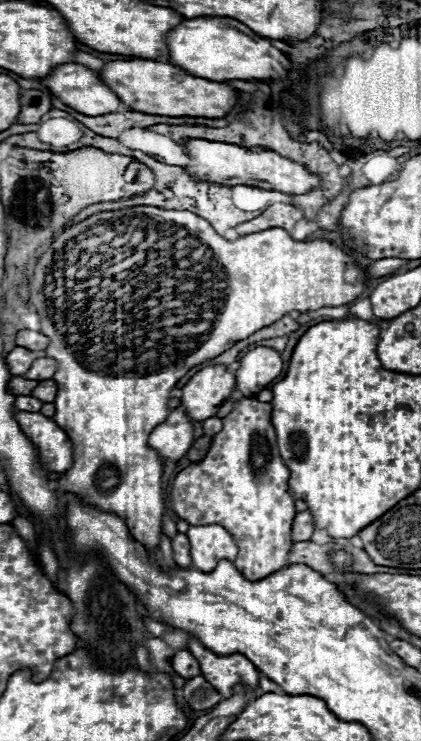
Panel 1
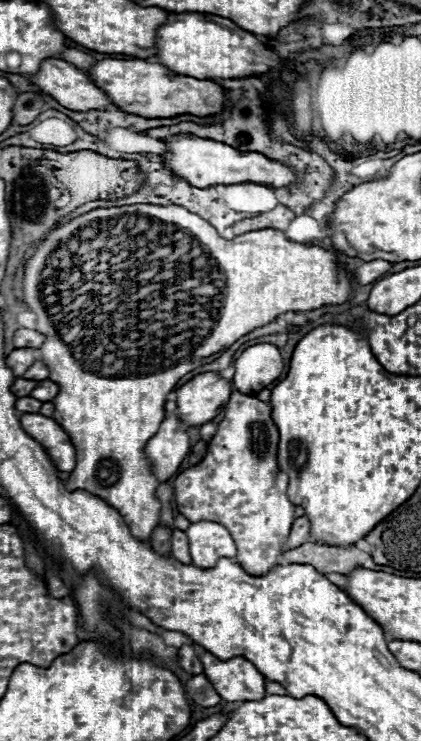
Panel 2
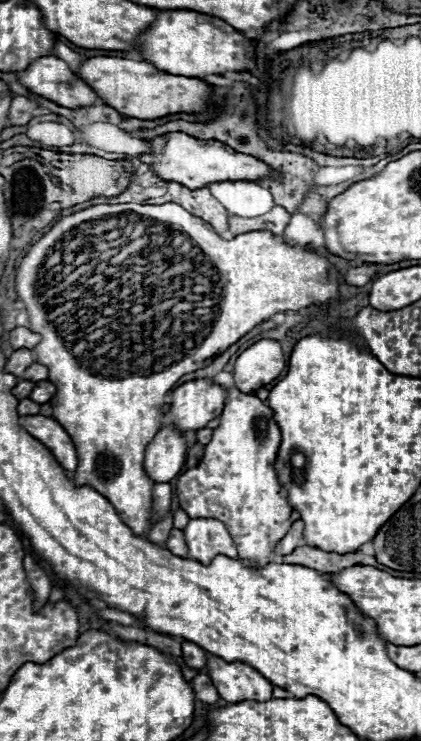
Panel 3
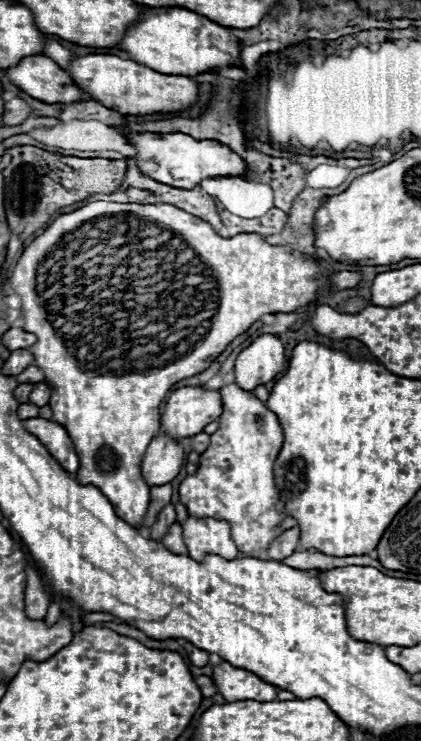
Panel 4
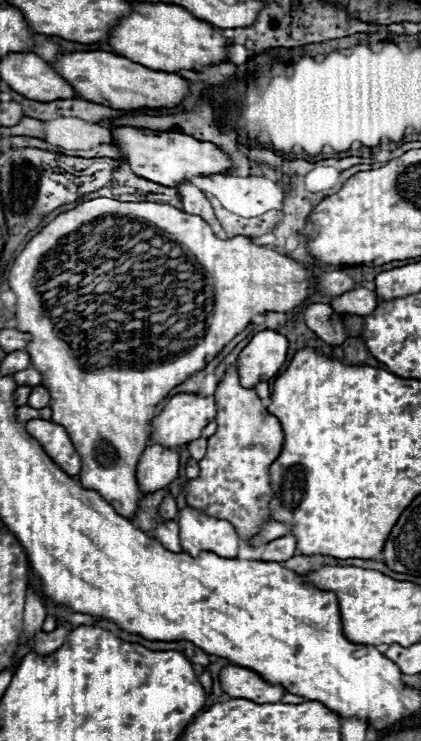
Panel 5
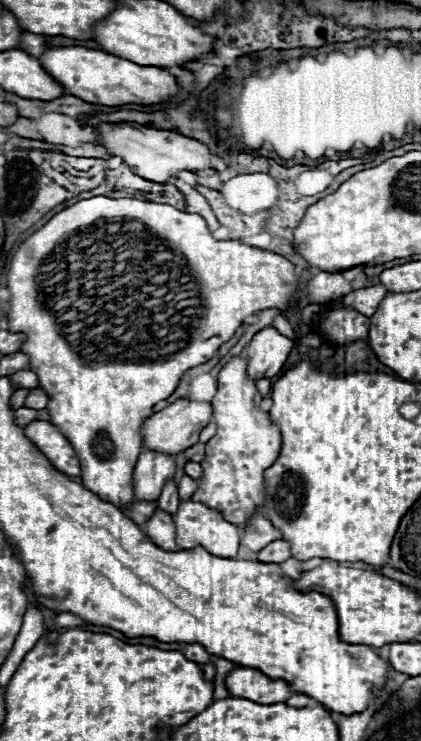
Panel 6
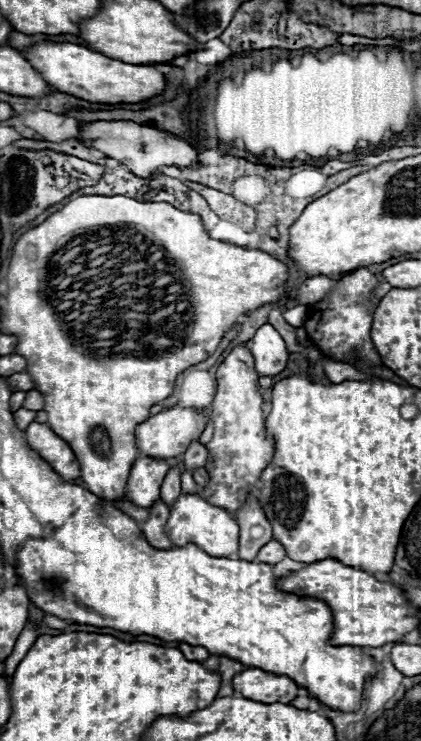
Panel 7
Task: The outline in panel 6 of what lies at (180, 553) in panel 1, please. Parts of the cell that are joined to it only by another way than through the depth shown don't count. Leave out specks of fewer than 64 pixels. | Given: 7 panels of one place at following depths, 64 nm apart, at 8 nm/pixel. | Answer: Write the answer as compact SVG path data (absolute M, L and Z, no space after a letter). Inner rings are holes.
M156 508L156 512L152 514L152 518L146 522L144 532L148 534L148 538L164 548L164 550L178 550L176 542L174 542L174 524L172 524L172 516L160 508Z

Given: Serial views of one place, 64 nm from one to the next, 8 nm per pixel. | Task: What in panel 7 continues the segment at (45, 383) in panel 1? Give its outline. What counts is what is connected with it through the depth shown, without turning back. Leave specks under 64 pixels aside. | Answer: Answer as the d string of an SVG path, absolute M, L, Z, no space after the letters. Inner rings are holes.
M28 390L28 392L26 392L26 400L24 400L24 408L34 410L34 412L42 410L42 408L44 408L44 398L42 398L42 394L40 394L38 390Z

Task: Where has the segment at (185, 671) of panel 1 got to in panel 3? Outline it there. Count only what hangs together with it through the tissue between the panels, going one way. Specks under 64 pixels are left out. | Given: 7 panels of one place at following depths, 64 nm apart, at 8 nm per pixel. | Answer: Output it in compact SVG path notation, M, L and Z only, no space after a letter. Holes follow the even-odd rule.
M184 642L182 644L182 652L184 652L184 660L186 660L186 664L190 668L206 666L206 652L200 646L196 646L192 642Z

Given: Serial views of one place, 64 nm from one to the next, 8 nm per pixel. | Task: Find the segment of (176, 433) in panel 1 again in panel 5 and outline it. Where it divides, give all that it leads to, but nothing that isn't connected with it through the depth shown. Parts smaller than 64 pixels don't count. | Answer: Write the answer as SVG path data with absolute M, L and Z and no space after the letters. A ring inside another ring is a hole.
M150 444L138 462L136 480L140 484L142 494L154 494L166 488L178 474L178 452L170 448L160 448L158 444Z

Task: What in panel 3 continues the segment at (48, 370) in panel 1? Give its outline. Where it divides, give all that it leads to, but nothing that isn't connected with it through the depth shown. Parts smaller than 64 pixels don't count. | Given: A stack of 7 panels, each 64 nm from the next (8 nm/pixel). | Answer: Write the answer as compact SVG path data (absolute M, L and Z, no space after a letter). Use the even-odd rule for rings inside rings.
M32 364L18 380L30 380L30 382L40 382L48 378L48 370L42 364Z

